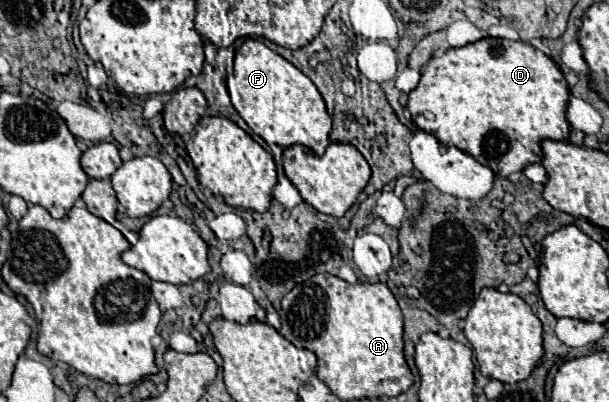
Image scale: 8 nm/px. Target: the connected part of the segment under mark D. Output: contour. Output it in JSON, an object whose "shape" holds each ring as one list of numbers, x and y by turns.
{"shape":[[484,37,464,47,448,49,424,65,420,83,408,97,408,111,418,129,434,135,444,145,464,149,464,153,476,157,476,161,488,165,500,177,522,171,526,165,540,163,542,139,566,141,570,135,570,125,566,121,570,97,568,83,550,57,524,41]]}

